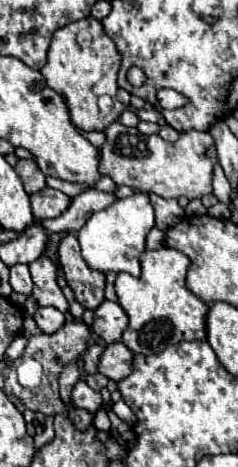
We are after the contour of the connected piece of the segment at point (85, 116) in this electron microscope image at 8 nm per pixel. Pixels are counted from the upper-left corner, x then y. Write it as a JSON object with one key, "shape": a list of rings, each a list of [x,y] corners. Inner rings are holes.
{"shape":[[[85,18],[85,20],[73,22],[69,26],[63,26],[53,34],[51,46],[47,52],[47,62],[41,68],[41,74],[53,90],[57,90],[59,94],[65,96],[73,124],[77,128],[89,132],[89,130],[105,130],[111,122],[119,120],[121,112],[125,110],[125,106],[115,96],[119,66],[121,66],[121,54],[115,50],[115,42],[111,42],[111,38],[103,32],[99,20]],[[83,30],[87,30],[91,34],[91,46],[79,44],[77,36]],[[101,94],[107,94],[113,98],[113,108],[105,118],[99,116],[99,108],[97,108],[97,98]]]}

